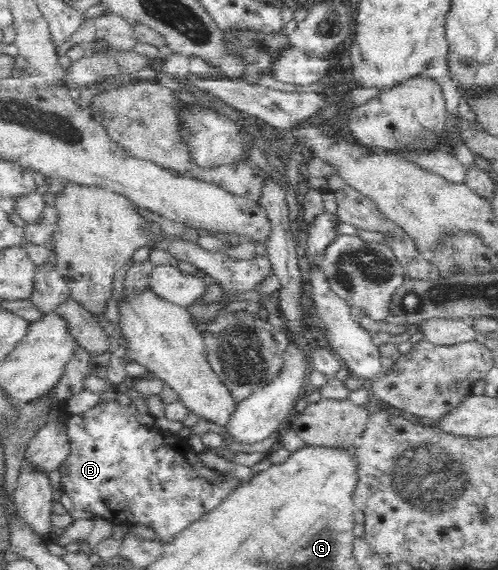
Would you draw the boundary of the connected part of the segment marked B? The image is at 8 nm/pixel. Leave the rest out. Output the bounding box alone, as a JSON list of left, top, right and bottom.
[59,401,245,545]

